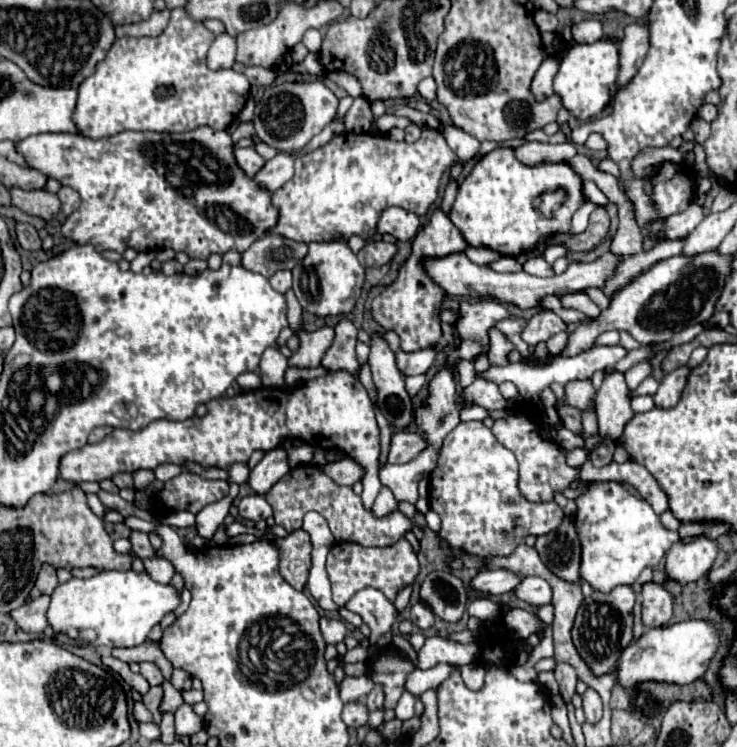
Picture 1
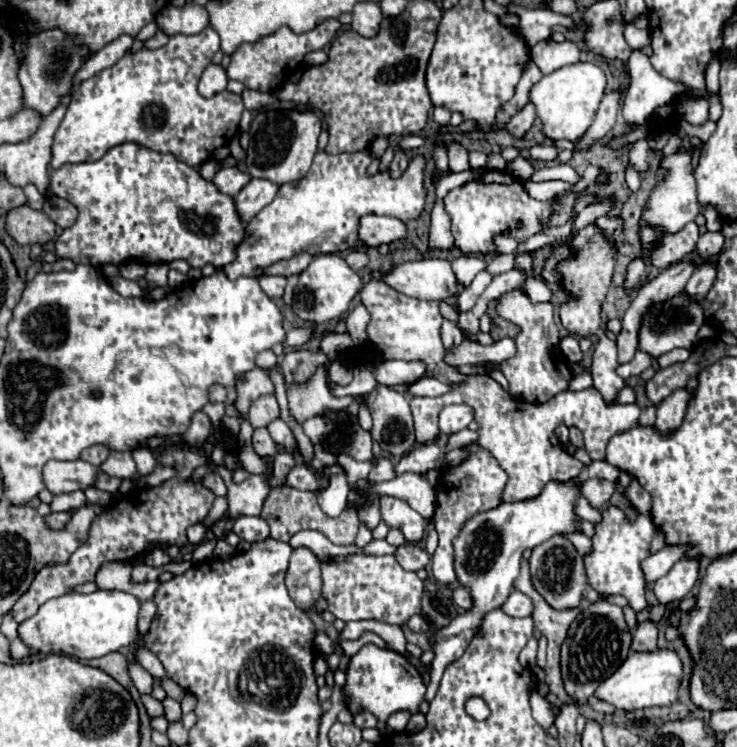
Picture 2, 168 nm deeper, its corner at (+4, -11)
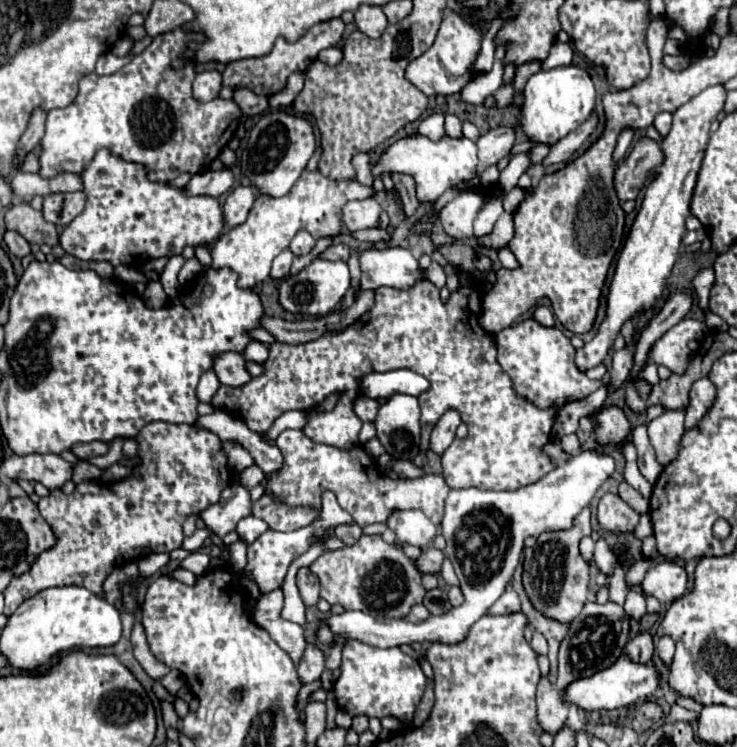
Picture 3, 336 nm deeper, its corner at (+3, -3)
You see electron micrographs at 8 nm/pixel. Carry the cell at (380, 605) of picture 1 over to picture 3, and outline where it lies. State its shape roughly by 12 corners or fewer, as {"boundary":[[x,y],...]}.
{"boundary":[[345,641],[337,707],[409,725],[425,675],[399,647]]}

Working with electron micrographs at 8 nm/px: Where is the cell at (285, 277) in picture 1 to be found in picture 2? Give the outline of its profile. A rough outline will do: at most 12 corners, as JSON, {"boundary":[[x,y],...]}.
{"boundary":[[260,277],[262,291],[272,299],[282,297],[284,277]]}

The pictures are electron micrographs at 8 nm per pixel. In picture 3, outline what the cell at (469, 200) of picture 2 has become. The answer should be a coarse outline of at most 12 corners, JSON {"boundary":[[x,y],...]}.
{"boundary":[[467,191],[439,211],[449,237],[473,237],[473,219],[485,195]]}

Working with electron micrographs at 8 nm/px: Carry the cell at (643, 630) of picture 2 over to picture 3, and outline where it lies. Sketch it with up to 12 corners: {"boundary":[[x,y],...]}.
{"boundary":[[639,633],[629,639],[625,651],[633,663],[649,663],[653,637]]}

